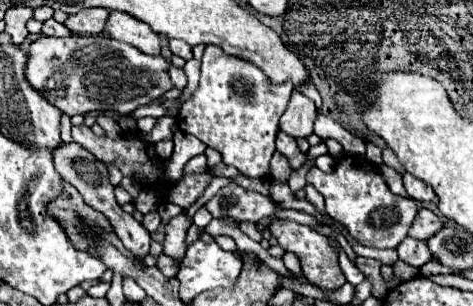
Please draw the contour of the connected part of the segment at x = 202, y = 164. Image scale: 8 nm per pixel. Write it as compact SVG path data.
M197 155L185 165L185 175L187 173L205 173L205 171L207 171L207 157L205 155Z

